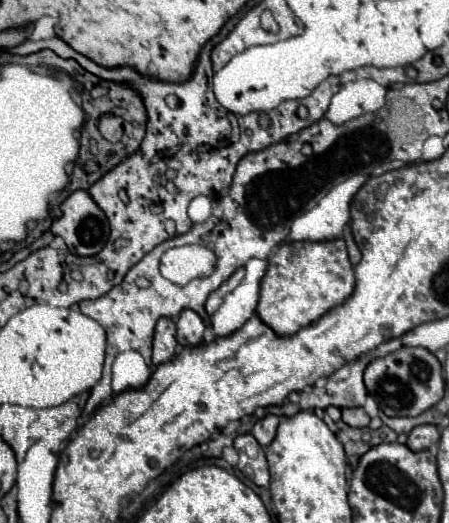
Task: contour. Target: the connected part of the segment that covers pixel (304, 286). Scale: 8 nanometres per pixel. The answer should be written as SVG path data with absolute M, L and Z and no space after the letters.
M344 239L324 243L282 243L268 259L266 275L260 283L256 313L278 337L290 337L298 329L312 325L330 309L342 305L354 291L354 271L348 261Z

